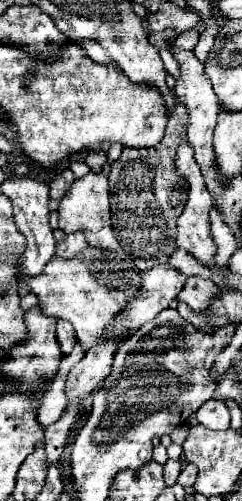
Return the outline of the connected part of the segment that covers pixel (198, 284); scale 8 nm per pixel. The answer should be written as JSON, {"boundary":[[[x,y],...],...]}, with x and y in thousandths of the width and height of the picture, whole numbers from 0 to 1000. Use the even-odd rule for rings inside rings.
{"boundary":[[[781,553],[731,589],[731,601],[773,605],[798,621],[847,621],[872,609],[872,593],[905,585],[905,573],[872,557]]]}

